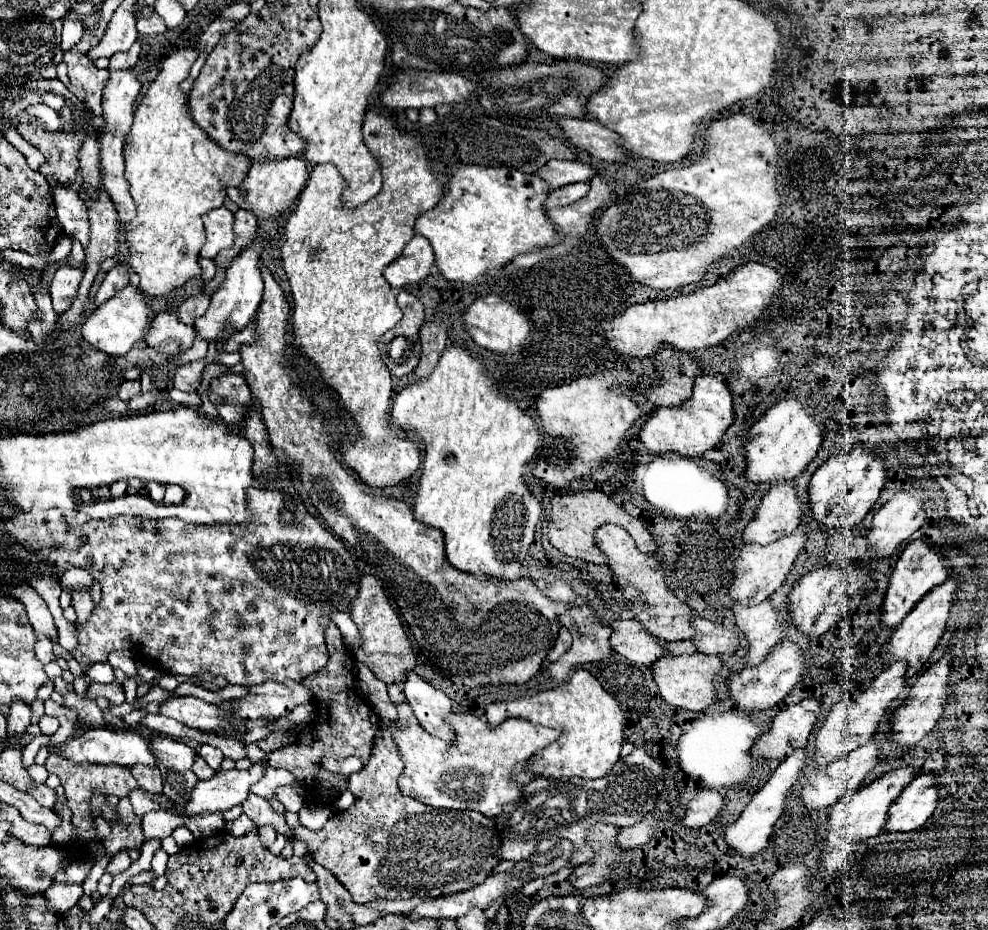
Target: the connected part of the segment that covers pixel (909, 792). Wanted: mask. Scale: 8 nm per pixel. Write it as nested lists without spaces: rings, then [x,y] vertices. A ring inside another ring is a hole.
[[[935,774],[917,776],[909,786],[905,786],[897,802],[889,808],[889,818],[883,832],[911,832],[921,828],[939,802],[937,790],[939,786]]]

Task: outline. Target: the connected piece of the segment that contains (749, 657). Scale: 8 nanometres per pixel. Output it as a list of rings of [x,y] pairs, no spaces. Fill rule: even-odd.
[[[769,600],[755,606],[733,604],[731,610],[735,614],[735,626],[747,640],[747,654],[743,664],[757,666],[767,656],[767,652],[781,642],[785,620],[781,620]]]

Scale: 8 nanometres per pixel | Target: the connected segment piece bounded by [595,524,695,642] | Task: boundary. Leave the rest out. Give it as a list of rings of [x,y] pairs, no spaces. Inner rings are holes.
[[[605,524],[597,528],[595,534],[595,542],[599,546],[599,550],[607,556],[609,560],[609,568],[613,572],[613,578],[619,586],[619,590],[623,592],[623,598],[627,602],[627,608],[631,608],[633,618],[637,618],[641,622],[641,626],[655,638],[659,640],[687,640],[693,638],[695,630],[689,624],[691,620],[691,608],[687,604],[683,604],[681,600],[677,600],[671,590],[665,586],[665,574],[661,572],[661,568],[657,566],[655,558],[649,554],[643,554],[637,550],[633,538],[619,526],[615,524]],[[647,608],[651,608],[651,614],[647,616]]]

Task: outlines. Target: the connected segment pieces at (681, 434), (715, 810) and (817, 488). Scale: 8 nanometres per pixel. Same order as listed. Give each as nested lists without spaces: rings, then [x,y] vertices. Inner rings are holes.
[[[697,376],[693,394],[681,406],[657,408],[639,432],[639,440],[653,454],[677,452],[681,456],[701,456],[705,450],[717,448],[725,430],[733,424],[733,398],[725,382],[713,376]]]
[[[699,790],[697,796],[687,804],[681,824],[689,828],[699,828],[717,820],[717,816],[721,816],[723,800],[725,798],[717,790]]]
[[[855,446],[849,454],[829,458],[809,482],[809,506],[821,530],[829,532],[831,528],[855,528],[875,506],[885,484],[885,474],[883,456],[869,452],[863,446]]]

